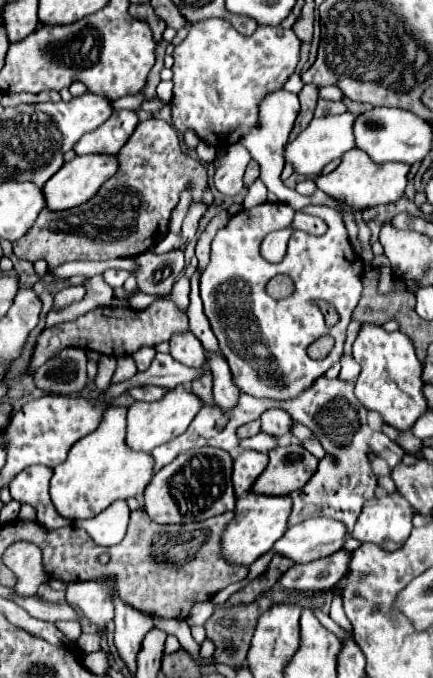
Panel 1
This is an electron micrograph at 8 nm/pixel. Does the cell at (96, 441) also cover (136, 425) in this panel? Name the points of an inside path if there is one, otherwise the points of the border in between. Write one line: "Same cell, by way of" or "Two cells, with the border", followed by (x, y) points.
Two cells, with the border (128, 408), (126, 419), (127, 444), (133, 450), (146, 452), (151, 455)

